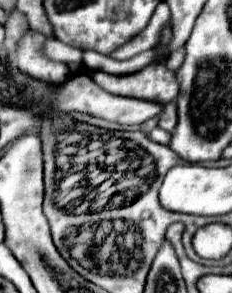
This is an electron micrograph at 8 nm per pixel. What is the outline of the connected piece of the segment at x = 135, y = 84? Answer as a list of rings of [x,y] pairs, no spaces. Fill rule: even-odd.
[[[172,23],[166,25],[166,29],[162,29],[162,37],[156,45],[156,49],[160,49],[162,53],[146,69],[130,75],[110,75],[104,71],[92,71],[90,77],[108,93],[116,93],[124,97],[136,95],[136,97],[160,101],[166,105],[168,101],[176,99],[180,91],[176,71],[170,71],[166,67],[168,41],[172,41]]]

